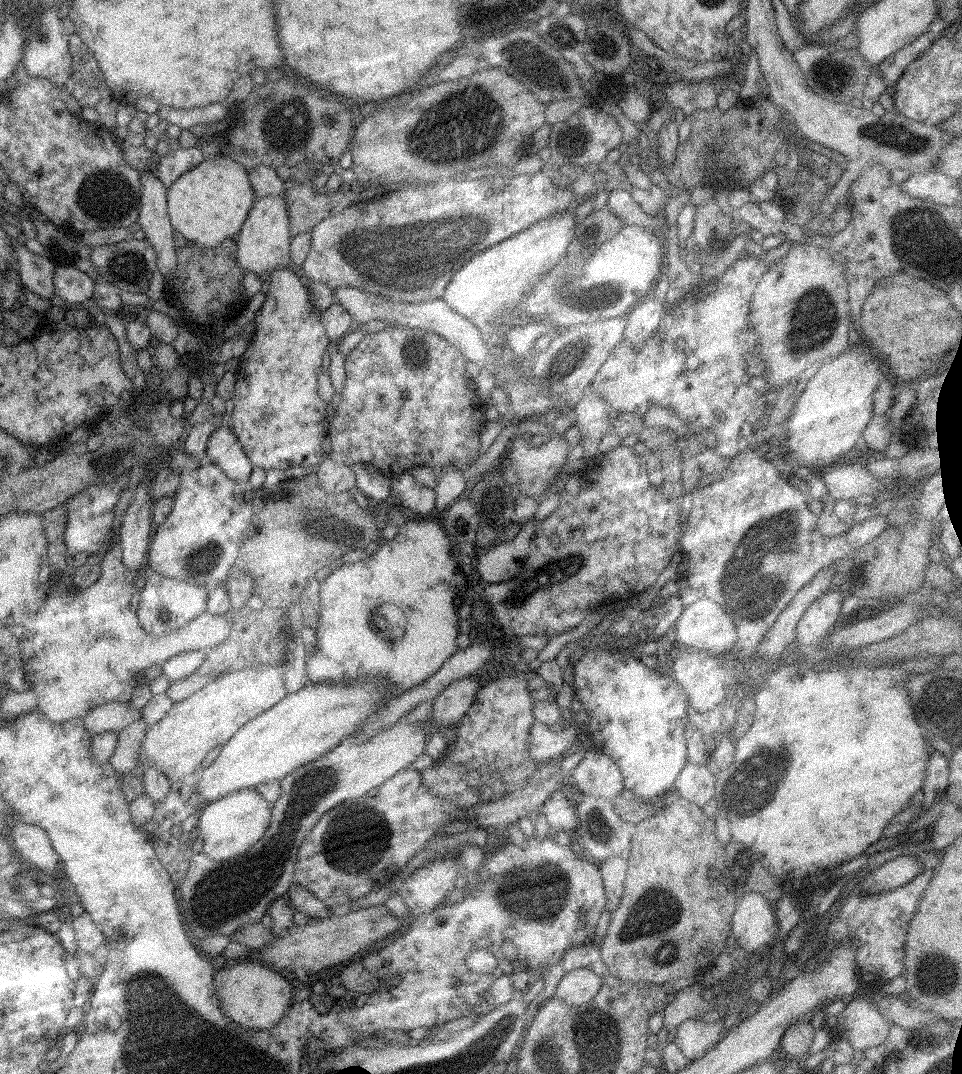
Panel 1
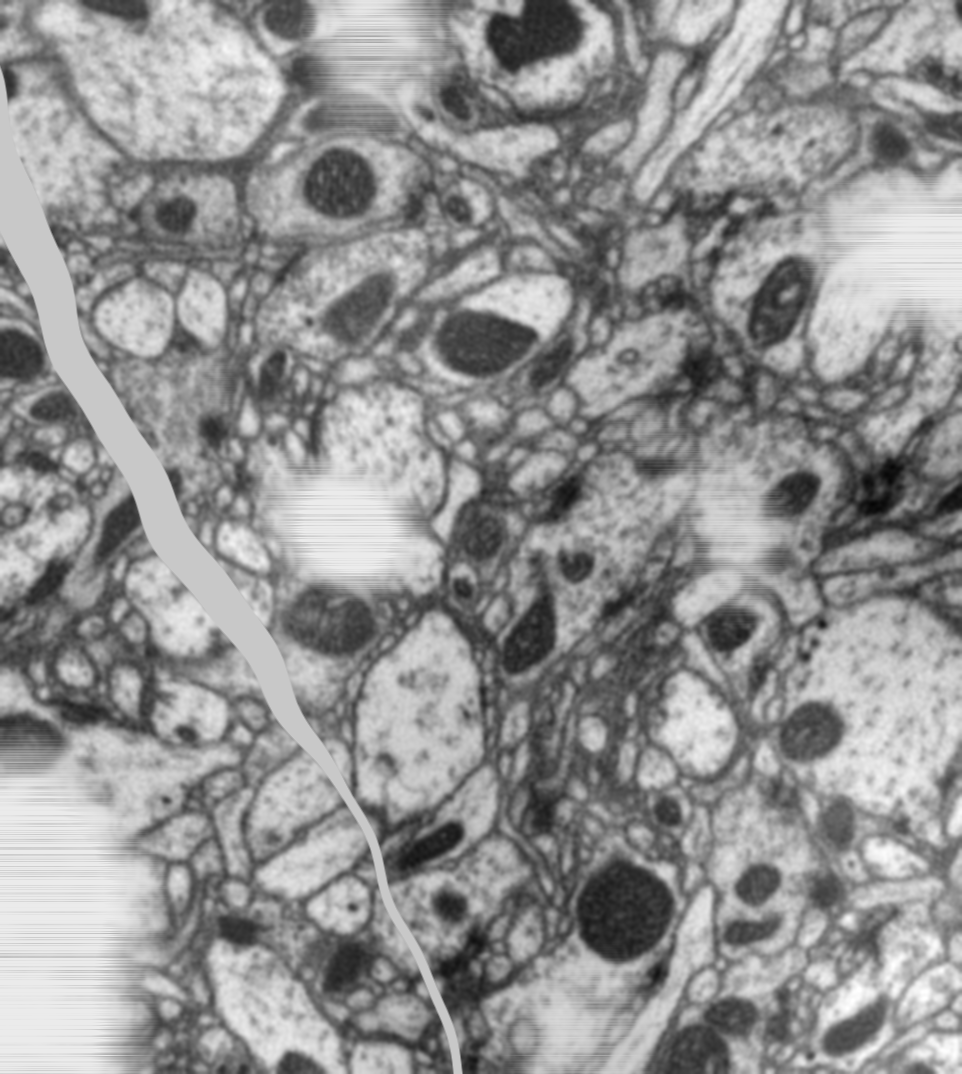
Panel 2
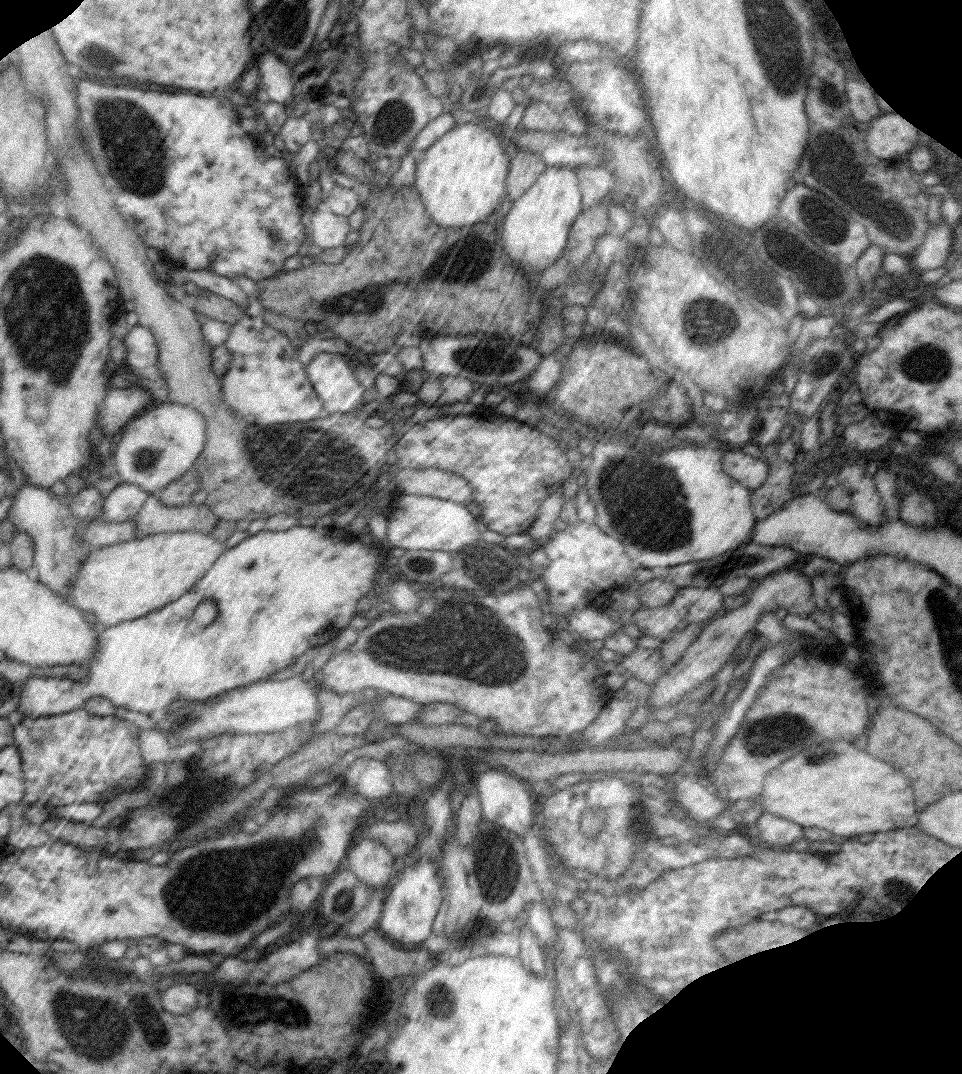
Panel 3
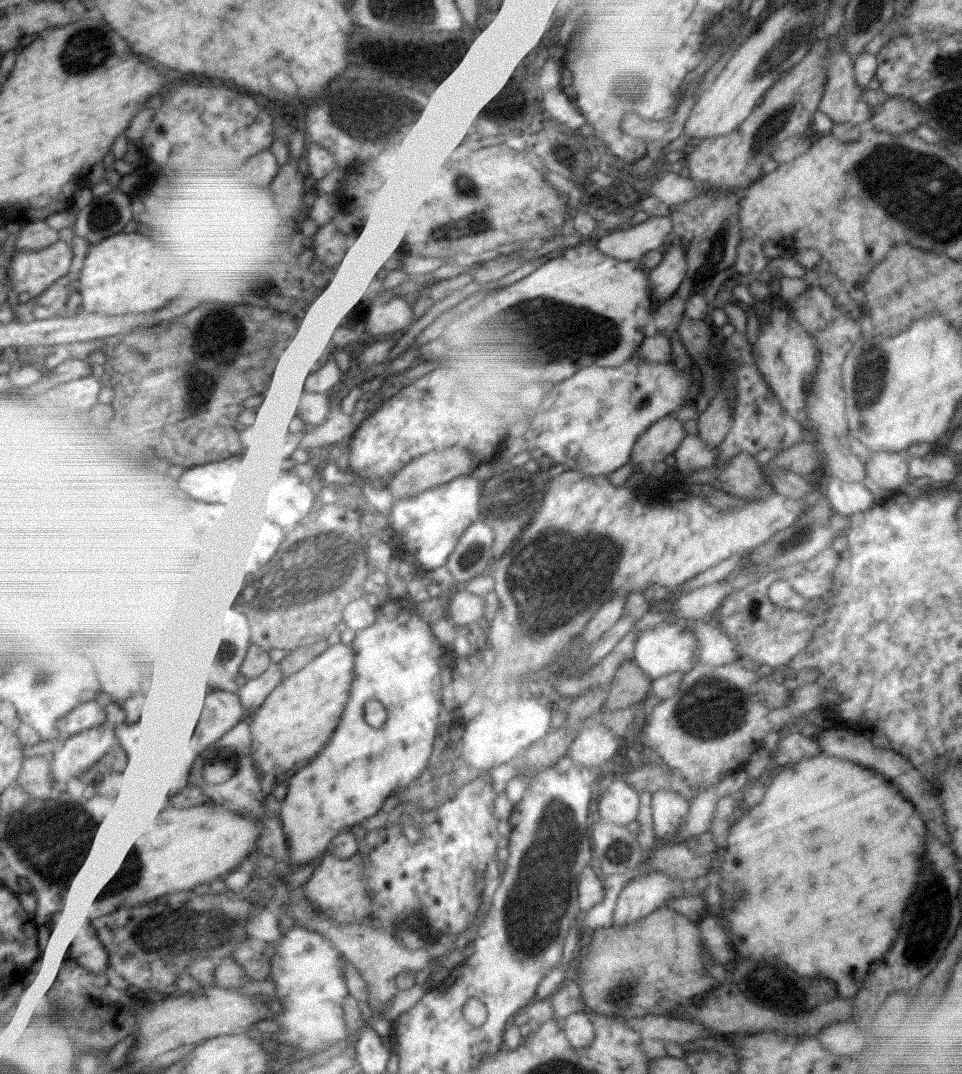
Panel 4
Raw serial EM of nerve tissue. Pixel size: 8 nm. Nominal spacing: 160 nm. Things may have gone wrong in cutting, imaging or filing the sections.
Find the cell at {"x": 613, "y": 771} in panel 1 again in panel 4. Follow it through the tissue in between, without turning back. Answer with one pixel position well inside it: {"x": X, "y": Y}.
{"x": 620, "y": 804}

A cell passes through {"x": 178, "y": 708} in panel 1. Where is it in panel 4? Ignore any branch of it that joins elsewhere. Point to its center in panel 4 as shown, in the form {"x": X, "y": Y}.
{"x": 300, "y": 717}

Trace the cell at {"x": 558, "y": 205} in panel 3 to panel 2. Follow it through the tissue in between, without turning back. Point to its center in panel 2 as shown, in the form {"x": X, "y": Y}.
{"x": 203, "y": 307}

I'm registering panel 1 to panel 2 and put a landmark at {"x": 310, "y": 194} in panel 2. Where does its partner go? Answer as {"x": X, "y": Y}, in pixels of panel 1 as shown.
{"x": 421, "y": 130}

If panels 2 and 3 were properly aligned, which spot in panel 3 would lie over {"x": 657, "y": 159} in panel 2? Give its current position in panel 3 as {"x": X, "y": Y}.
{"x": 898, "y": 538}

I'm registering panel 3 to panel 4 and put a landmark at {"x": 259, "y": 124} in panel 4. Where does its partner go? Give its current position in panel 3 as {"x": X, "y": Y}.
{"x": 642, "y": 133}

